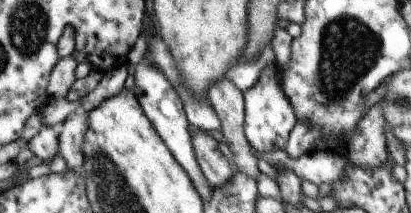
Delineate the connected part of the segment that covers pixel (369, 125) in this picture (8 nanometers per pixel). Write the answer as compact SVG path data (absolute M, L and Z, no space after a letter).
M377 103L362 119L356 133L345 141L352 156L351 162L364 168L376 168L387 162L389 154L385 125L387 121L382 107Z

